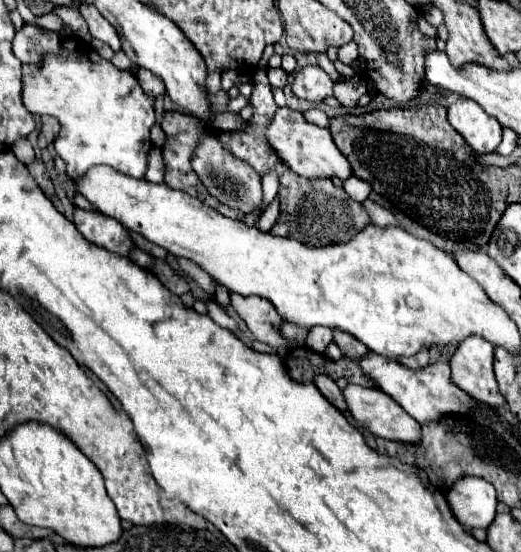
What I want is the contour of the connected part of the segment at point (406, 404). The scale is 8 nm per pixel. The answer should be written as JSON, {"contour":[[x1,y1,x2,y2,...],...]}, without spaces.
{"contour":[[372,351,354,361,380,391,386,391,418,423,426,423,428,419,440,419,440,415,446,415,448,411,468,411,468,403,476,403,468,393,464,393,450,381,450,365,444,353,438,355,434,363,422,369,408,369,394,359,384,359]]}

